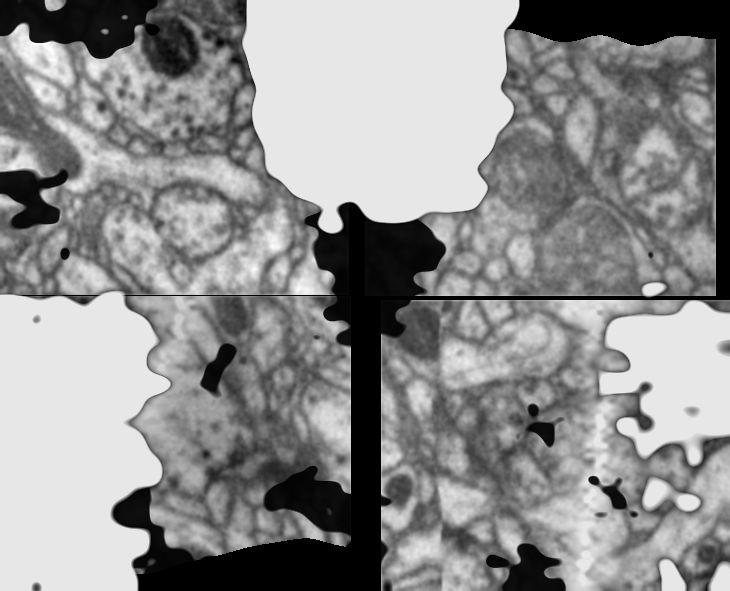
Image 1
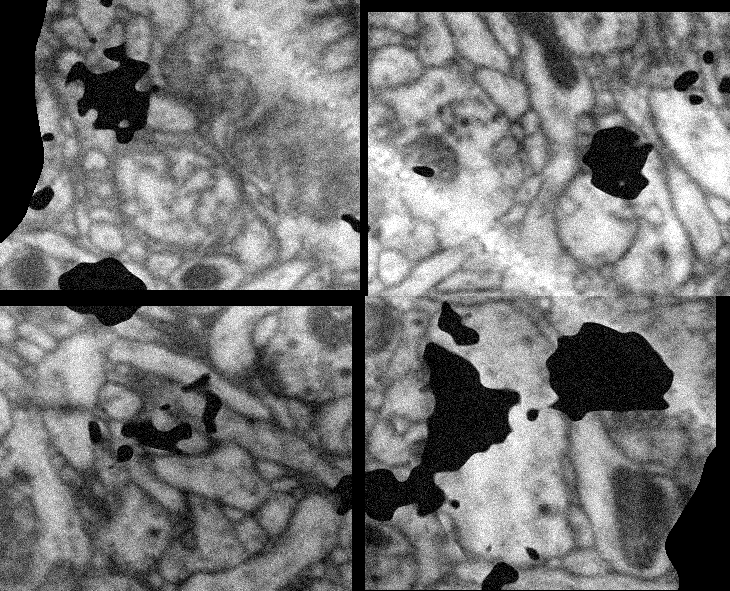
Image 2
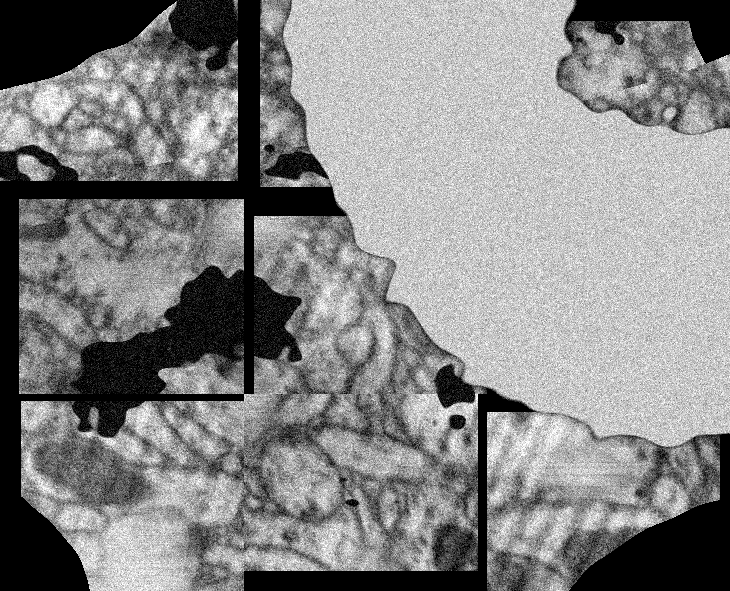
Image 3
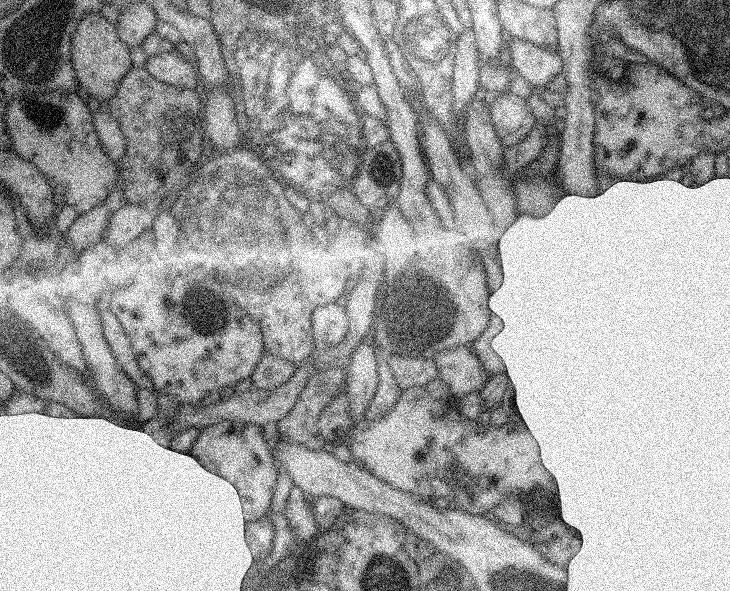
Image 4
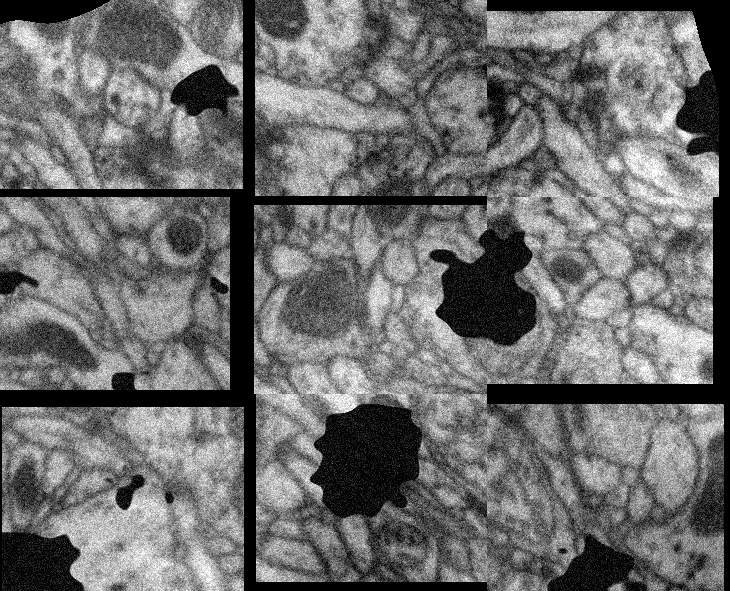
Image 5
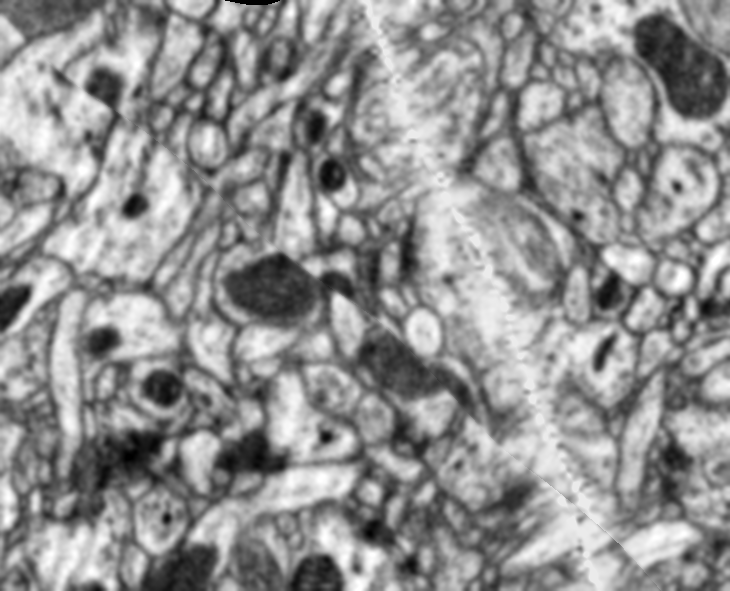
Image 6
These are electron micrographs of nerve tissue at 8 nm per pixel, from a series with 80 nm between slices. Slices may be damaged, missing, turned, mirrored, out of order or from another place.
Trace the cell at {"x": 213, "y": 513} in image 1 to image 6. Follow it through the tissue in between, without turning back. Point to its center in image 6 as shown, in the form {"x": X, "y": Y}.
{"x": 134, "y": 566}

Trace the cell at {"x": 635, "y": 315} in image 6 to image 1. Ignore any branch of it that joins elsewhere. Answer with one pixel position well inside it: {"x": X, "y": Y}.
{"x": 456, "y": 291}

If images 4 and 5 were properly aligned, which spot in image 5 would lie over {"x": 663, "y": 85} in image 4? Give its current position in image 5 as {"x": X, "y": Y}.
{"x": 101, "y": 588}

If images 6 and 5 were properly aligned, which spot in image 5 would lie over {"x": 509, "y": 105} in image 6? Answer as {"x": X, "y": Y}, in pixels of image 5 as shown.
{"x": 562, "y": 471}

